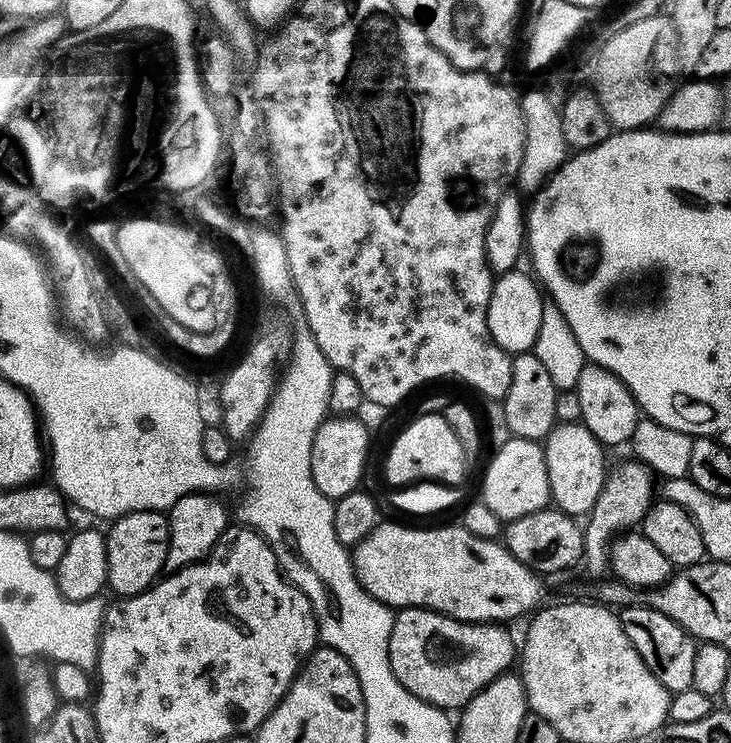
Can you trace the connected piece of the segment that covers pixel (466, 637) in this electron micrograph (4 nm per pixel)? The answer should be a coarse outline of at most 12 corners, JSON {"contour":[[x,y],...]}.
{"contour":[[392,617],[410,694],[460,710],[518,656],[502,624]]}

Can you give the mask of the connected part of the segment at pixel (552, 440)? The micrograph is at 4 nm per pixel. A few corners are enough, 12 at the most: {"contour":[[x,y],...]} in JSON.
{"contour":[[583,422],[543,441],[551,503],[587,517],[606,475],[605,445]]}

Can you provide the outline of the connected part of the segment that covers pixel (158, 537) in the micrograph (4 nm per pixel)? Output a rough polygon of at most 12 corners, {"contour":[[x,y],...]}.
{"contour":[[128,512],[105,535],[107,587],[151,588],[170,542],[164,512]]}

